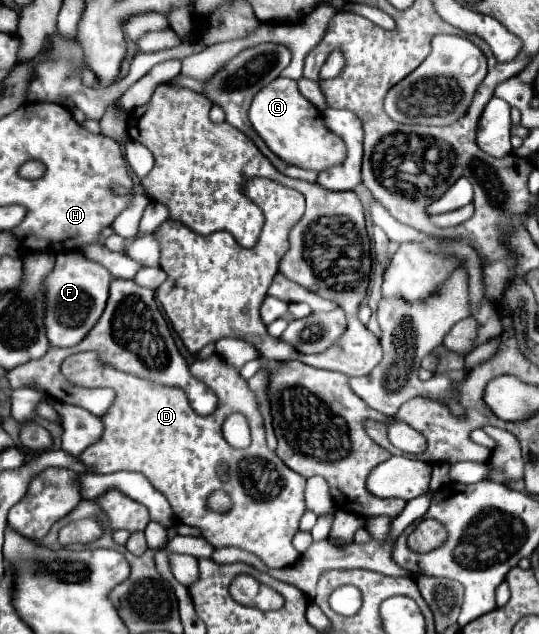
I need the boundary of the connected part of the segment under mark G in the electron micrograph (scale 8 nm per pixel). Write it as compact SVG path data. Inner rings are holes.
M278 76L274 82L264 86L252 100L250 122L266 146L284 162L290 162L300 168L312 168L322 172L344 160L344 144L322 124L322 112L308 102L296 86L296 80Z

